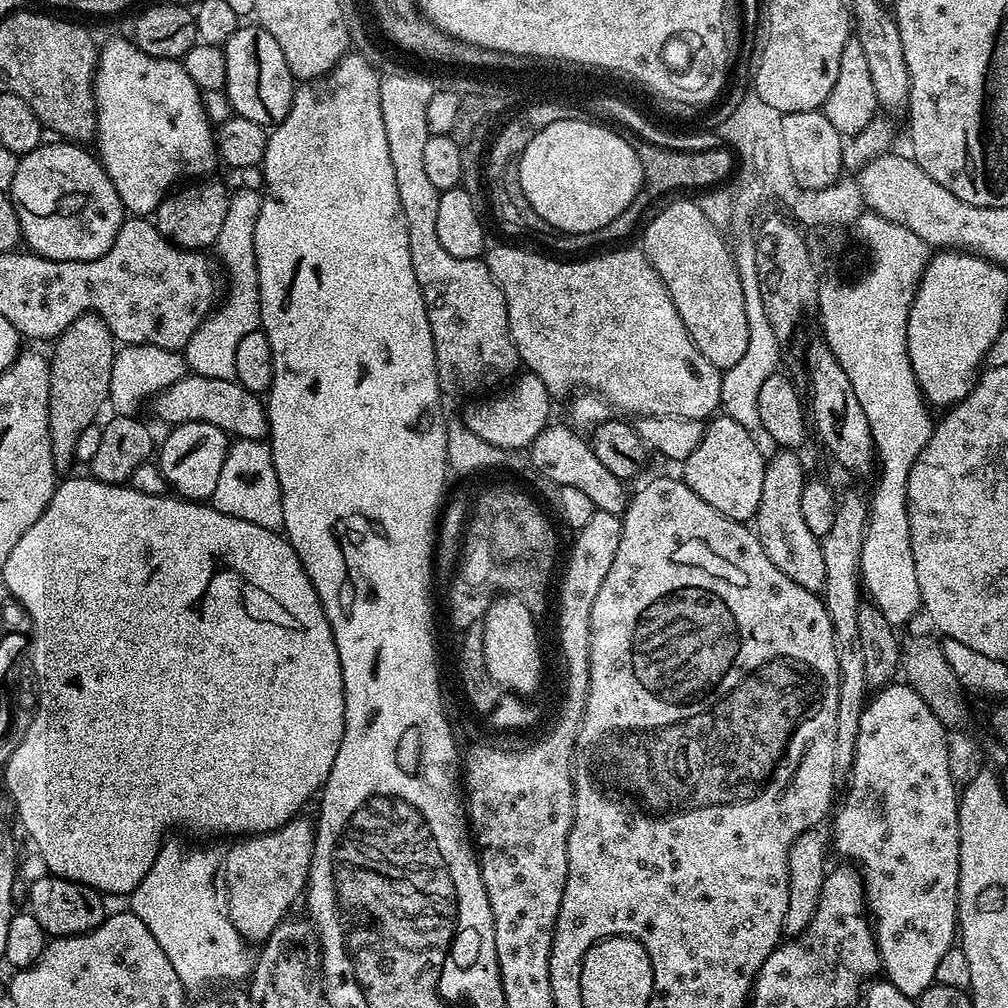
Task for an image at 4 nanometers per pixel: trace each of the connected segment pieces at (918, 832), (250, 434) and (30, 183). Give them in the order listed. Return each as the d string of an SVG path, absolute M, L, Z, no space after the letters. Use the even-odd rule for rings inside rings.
M893 682L884 685L865 703L862 718L858 726L858 742L856 743L856 757L852 763L852 771L847 777L848 793L844 801L835 809L836 821L830 824L830 836L834 841L834 848L841 852L848 860L857 860L859 875L864 881L864 899L867 911L874 921L876 933L876 949L880 951L880 963L883 975L902 994L918 998L931 984L936 983L938 961L946 950L954 947L958 936L958 921L956 919L956 899L958 898L958 870L960 869L960 805L958 803L958 784L952 780L950 764L947 761L946 725L940 721L926 706L924 699L907 682Z
M186 374L166 390L156 393L151 404L157 418L167 426L210 422L210 426L218 426L232 438L264 440L268 435L268 409L265 401L257 393L243 388L235 379Z
M41 143L40 147L18 159L18 170L14 170L10 195L18 214L20 234L23 243L29 244L32 247L29 249L35 255L45 256L48 260L93 260L110 250L126 219L126 213L118 198L118 190L114 190L97 157L79 143L56 143L60 144Z

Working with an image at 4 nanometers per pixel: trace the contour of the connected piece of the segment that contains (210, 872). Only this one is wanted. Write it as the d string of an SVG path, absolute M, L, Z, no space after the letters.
M171 840L161 845L146 878L130 893L130 910L157 938L185 989L222 978L247 979L256 956L230 920L227 877L219 855Z

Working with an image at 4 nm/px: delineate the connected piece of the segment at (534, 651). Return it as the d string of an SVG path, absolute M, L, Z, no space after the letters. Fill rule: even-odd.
M497 595L486 610L482 627L486 646L486 670L509 693L527 694L540 684L540 636L536 633L536 620L533 609L519 596Z

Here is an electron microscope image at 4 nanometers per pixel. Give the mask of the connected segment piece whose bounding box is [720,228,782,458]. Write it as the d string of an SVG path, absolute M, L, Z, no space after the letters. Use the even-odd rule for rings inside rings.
M740 228L736 232L736 244L731 245L732 257L738 270L738 278L742 282L742 298L746 301L746 326L750 326L750 338L746 342L746 350L742 359L735 365L723 369L720 378L720 408L723 415L734 418L750 438L754 438L754 446L764 457L775 456L778 449L774 437L762 426L762 418L758 418L758 393L766 383L766 378L781 367L780 348L782 342L774 334L770 326L770 318L766 318L766 302L762 302L762 286L758 286L758 262L756 261L756 242L754 232L748 228Z

